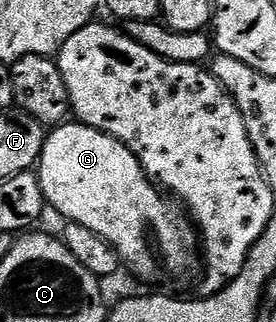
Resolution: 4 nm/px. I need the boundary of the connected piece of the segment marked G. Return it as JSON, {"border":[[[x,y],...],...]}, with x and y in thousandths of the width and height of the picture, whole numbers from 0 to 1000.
{"border":[[[232,382],[203,388],[167,416],[156,466],[141,484],[141,509],[134,516],[134,547],[149,568],[149,593],[156,596],[159,627],[174,640],[185,637],[217,661],[221,671],[243,674],[246,689],[290,699],[293,705],[322,705],[322,717],[337,717],[351,730],[366,730],[366,742],[380,742],[424,780],[435,814],[449,826],[460,823],[507,860],[518,873],[678,873],[707,848],[707,832],[725,832],[728,798],[714,783],[714,711],[699,696],[696,677],[670,658],[659,634],[638,630],[616,609],[594,606],[576,578],[536,550],[529,531],[511,519],[511,506],[493,494],[489,475],[467,469],[467,457],[453,457],[453,444],[438,444],[424,432],[409,432],[391,413],[351,407],[319,388],[283,382]]]}

